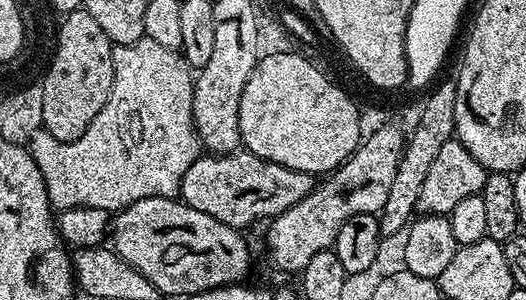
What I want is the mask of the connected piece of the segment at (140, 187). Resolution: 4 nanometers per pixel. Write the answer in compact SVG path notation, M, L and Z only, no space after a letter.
M149 42L115 44L114 90L108 94L106 108L84 130L83 142L94 146L94 160L82 164L82 172L62 192L62 200L85 200L108 213L115 211L114 204L125 206L136 202L139 196L177 197L182 175L196 158L196 133L194 130L193 83L186 84L188 65L177 51Z

